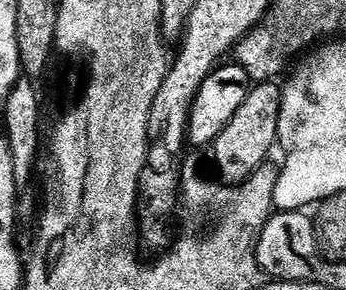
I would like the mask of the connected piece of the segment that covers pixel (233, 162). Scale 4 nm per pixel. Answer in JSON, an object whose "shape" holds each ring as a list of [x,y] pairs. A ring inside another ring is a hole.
{"shape":[[[257,83],[252,86],[243,99],[239,111],[223,127],[221,134],[213,140],[211,152],[217,160],[217,169],[222,182],[233,177],[233,186],[244,184],[259,166],[270,160],[269,152],[278,144],[279,111],[281,110],[282,86],[277,83]]]}

